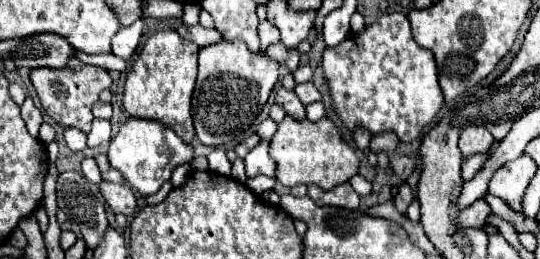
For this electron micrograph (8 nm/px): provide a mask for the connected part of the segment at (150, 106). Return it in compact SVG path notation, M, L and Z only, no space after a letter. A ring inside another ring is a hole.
M165 29L149 37L131 71L127 73L123 95L125 111L131 117L157 119L163 125L173 127L173 131L185 143L191 143L195 137L191 121L191 95L197 79L197 53L199 47L193 41L179 37L175 29Z

